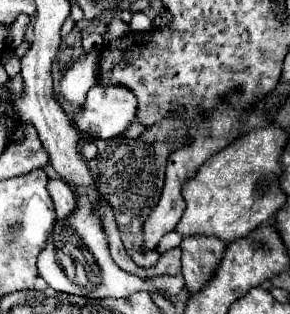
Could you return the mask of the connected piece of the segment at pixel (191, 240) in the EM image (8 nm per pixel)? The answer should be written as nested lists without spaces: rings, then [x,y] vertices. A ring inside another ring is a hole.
[[[188,235],[182,239],[182,275],[190,293],[196,293],[212,277],[226,243],[214,235]]]

